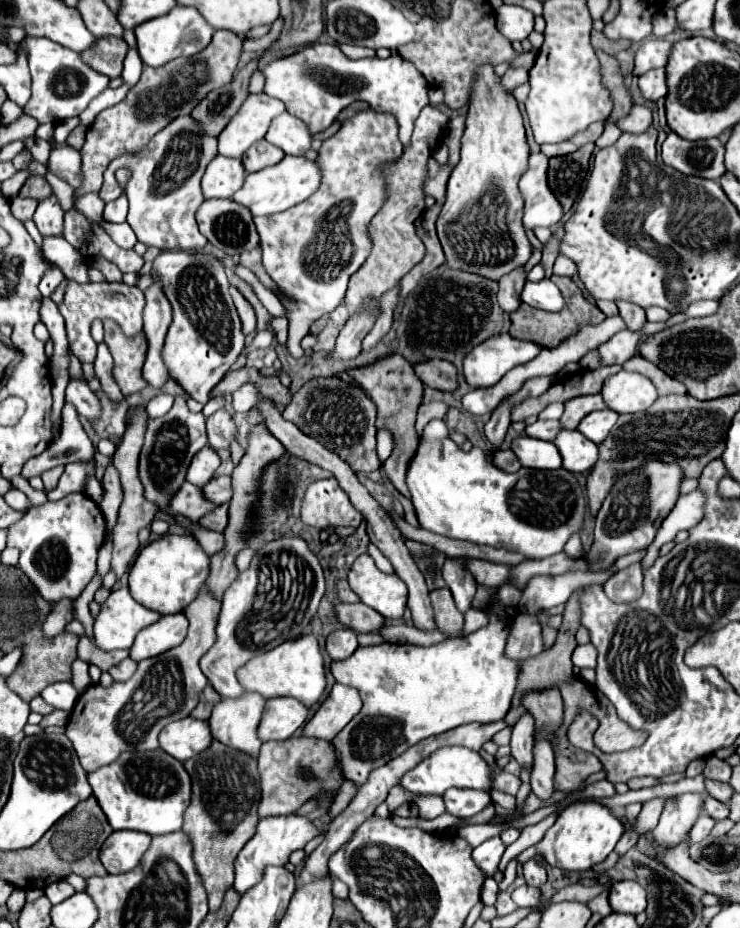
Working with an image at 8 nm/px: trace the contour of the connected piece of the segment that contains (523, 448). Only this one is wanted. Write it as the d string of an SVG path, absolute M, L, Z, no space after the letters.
M517 437L511 443L511 451L519 459L523 467L531 469L559 469L561 467L561 455L557 447L549 441L533 439L533 437Z

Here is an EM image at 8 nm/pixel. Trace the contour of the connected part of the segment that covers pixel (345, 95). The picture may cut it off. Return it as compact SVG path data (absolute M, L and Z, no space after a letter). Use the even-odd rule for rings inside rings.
M307 45L301 47L297 53L289 57L279 57L269 61L261 73L265 75L265 87L263 93L269 97L275 97L285 103L285 109L299 117L311 133L325 131L337 115L355 99L367 101L369 107L377 113L389 113L395 115L399 123L399 139L403 145L409 145L411 133L413 133L413 123L419 117L421 109L427 105L427 91L429 85L425 77L415 69L413 63L401 59L399 55L391 55L389 59L349 59L339 45ZM329 75L335 75L333 79L341 79L347 85L351 85L345 91L335 91L327 89L325 79ZM361 85L361 87L359 87Z

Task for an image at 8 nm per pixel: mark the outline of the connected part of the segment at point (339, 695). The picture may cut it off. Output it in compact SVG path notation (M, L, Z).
M333 685L329 697L305 723L303 735L331 741L361 709L359 693L347 685Z

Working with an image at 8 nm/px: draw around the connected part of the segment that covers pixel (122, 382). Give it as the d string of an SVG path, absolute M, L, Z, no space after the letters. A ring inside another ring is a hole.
M103 321L105 327L105 343L111 347L111 355L115 359L113 375L119 383L123 397L143 391L145 379L141 377L141 369L145 363L145 333L137 337L125 337L121 327L115 321Z

